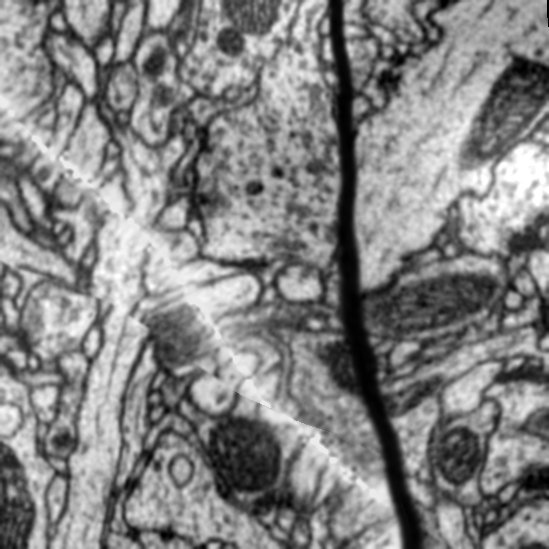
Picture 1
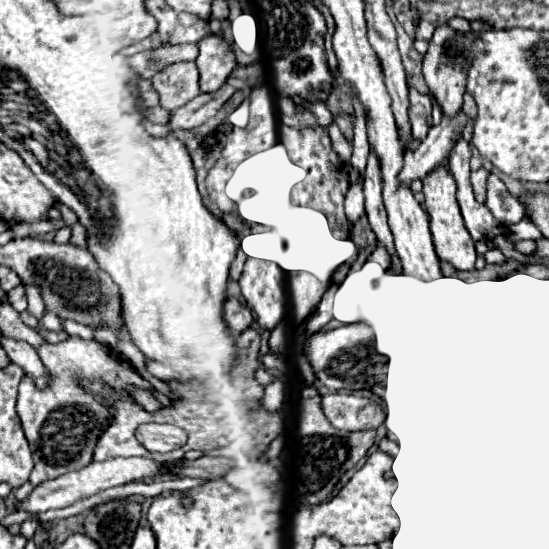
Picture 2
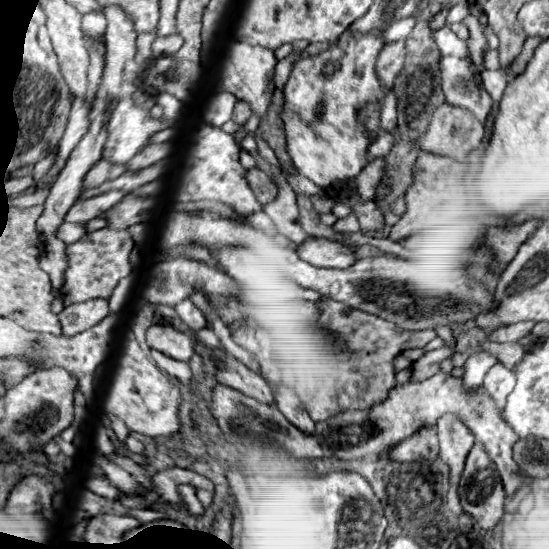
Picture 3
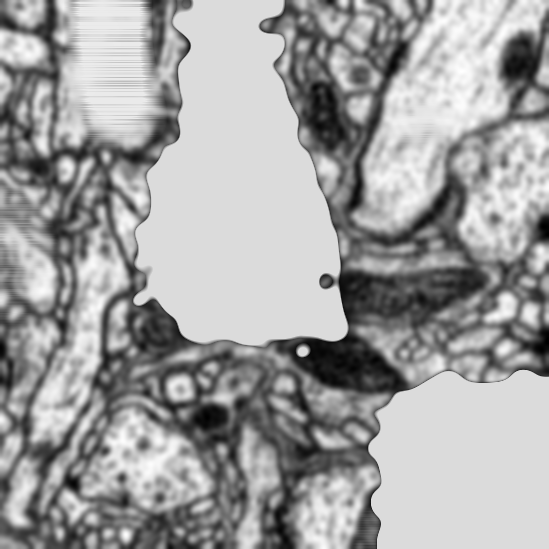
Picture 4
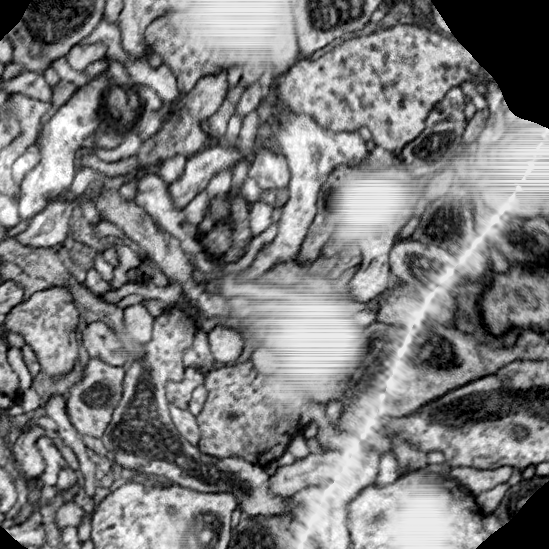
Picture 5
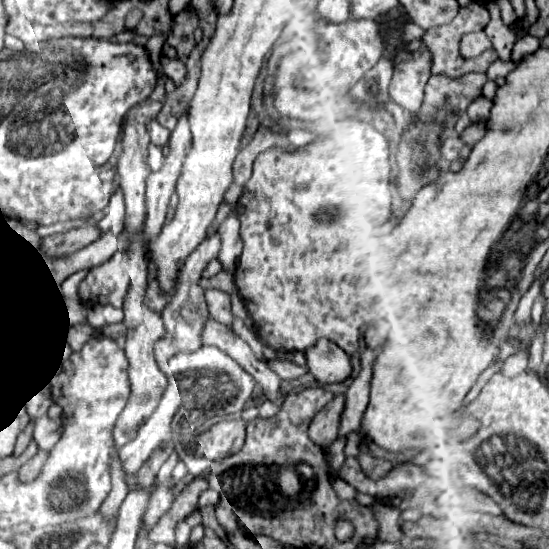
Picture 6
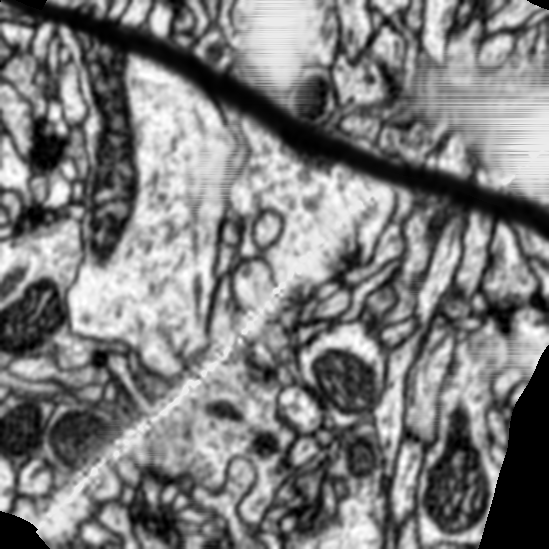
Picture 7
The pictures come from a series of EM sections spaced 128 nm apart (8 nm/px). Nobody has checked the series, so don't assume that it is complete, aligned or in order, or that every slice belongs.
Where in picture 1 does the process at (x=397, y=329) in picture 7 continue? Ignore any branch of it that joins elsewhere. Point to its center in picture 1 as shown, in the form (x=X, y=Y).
(x=1, y=239)

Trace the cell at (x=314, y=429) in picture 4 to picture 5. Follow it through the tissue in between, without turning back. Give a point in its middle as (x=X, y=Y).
(x=184, y=422)

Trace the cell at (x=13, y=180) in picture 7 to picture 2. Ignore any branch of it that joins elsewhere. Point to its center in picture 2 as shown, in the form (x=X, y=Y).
(x=8, y=281)

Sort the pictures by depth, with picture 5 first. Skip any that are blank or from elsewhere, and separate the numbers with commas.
5, 3, 4, 1, 2, 6, 7

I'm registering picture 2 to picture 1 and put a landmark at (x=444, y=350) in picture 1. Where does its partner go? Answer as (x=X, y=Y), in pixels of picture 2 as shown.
(x=80, y=345)

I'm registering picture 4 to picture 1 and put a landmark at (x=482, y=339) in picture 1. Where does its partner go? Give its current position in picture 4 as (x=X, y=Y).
(x=494, y=319)

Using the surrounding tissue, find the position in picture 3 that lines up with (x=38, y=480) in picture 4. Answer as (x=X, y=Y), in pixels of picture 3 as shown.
(x=77, y=378)

